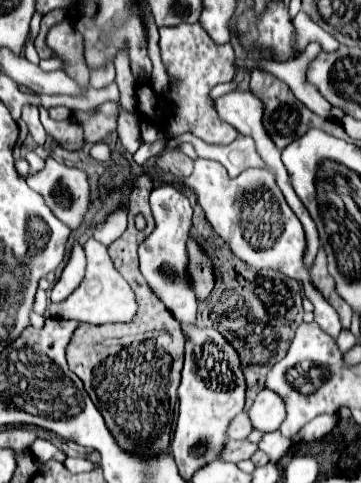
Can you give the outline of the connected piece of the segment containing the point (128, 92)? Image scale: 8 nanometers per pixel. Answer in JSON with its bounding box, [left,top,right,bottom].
[114,49,136,111]

